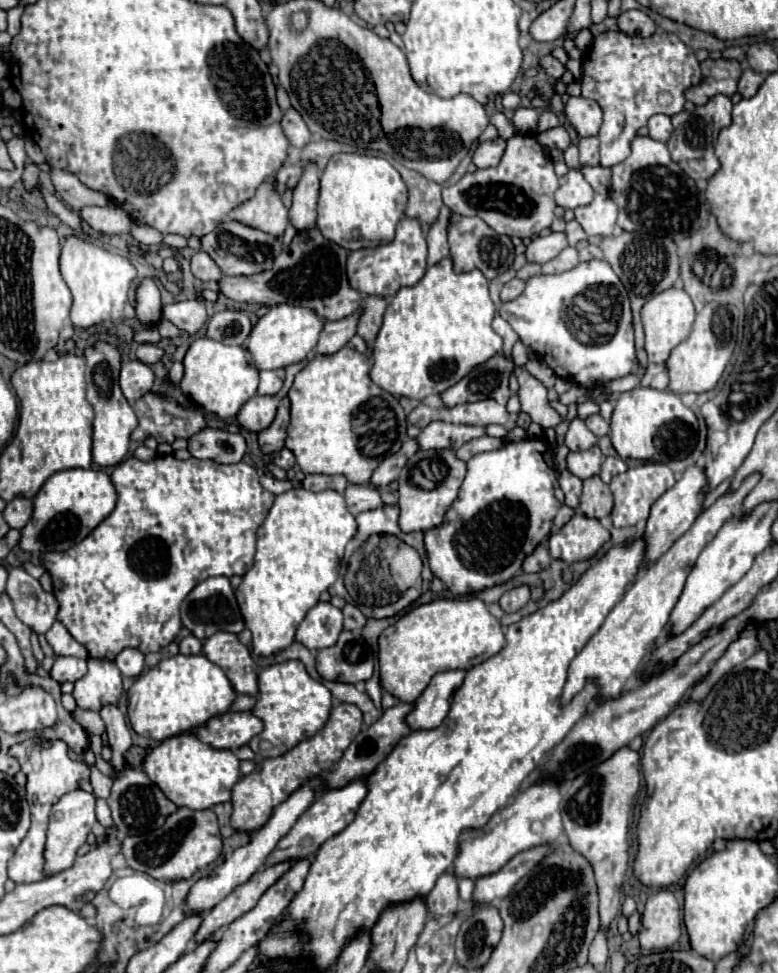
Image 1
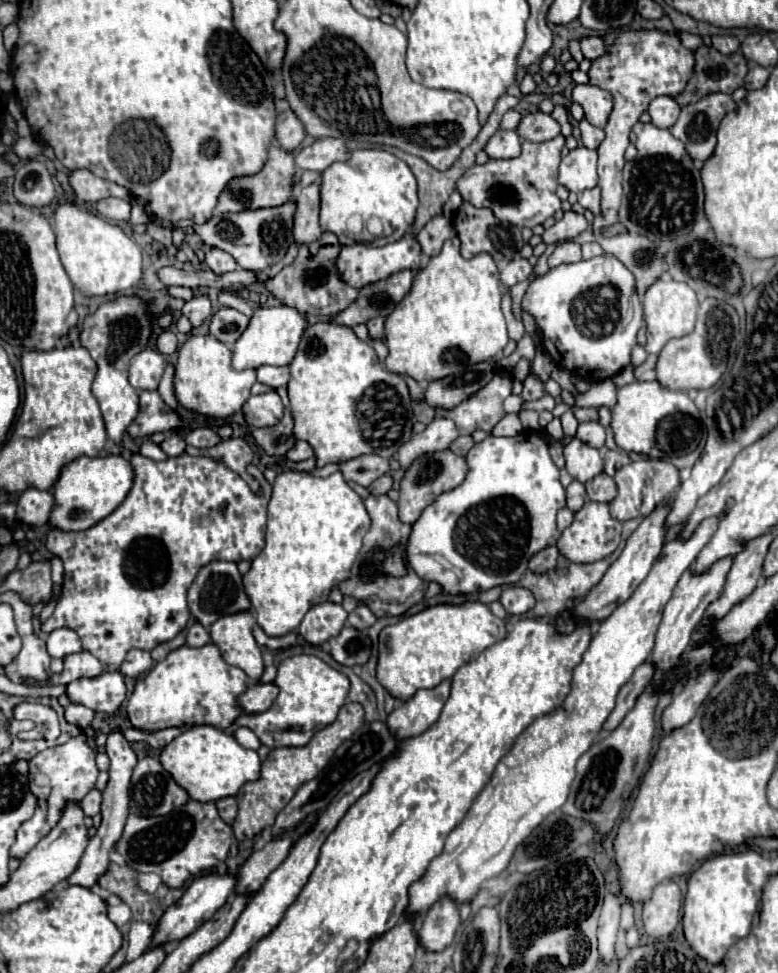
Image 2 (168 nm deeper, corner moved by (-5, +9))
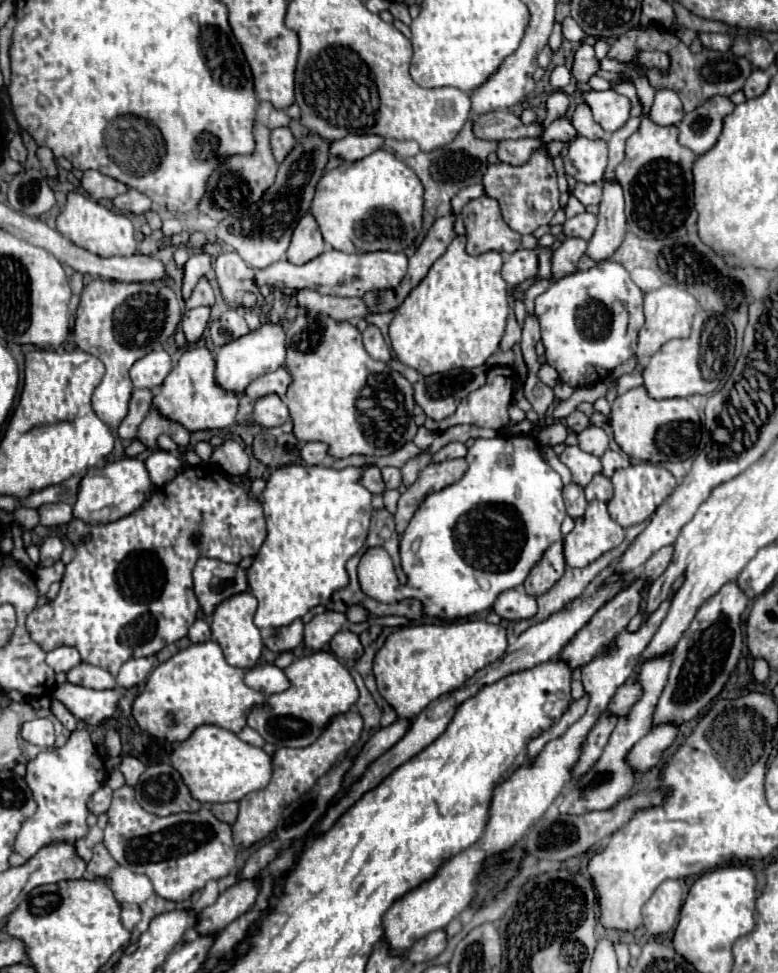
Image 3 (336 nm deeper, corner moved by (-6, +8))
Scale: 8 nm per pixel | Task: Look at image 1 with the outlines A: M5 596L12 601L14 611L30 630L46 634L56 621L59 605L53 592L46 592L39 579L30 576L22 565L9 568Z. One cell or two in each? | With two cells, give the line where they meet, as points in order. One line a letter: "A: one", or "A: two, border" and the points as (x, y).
A: one

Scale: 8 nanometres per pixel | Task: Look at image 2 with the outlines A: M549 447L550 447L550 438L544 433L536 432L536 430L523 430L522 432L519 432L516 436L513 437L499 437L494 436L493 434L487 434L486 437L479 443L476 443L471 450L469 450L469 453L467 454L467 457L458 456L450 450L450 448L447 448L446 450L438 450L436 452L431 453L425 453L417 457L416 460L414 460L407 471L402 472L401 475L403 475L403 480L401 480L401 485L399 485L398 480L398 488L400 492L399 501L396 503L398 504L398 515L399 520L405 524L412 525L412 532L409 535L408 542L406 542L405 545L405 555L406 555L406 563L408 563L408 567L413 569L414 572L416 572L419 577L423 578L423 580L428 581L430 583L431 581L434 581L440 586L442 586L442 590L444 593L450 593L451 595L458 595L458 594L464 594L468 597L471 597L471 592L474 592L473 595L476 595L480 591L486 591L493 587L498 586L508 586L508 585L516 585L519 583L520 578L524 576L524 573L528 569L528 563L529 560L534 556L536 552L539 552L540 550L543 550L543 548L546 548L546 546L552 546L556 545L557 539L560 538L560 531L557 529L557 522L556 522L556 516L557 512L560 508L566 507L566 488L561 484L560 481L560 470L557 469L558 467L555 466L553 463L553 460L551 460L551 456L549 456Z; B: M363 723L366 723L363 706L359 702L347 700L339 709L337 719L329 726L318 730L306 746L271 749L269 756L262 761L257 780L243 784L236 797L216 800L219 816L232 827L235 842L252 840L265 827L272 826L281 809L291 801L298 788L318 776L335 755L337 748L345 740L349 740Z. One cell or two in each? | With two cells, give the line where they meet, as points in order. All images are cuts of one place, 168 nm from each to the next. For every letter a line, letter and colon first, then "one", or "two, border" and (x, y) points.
A: two, border (466, 457), (467, 470), (462, 481), (453, 489), (441, 493), (411, 524)
B: two, border (236, 797), (237, 811), (231, 825)

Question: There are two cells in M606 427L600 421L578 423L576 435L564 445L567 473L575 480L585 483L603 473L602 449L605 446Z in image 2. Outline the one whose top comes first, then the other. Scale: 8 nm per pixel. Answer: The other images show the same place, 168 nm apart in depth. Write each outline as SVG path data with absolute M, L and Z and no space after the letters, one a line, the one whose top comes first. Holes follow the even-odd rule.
M600 421L580 422L575 429L576 435L574 437L589 446L593 446L593 448L602 450L605 446L606 429L600 424Z
M575 437L564 446L564 469L575 480L585 483L597 474L603 473L602 450L593 448Z

